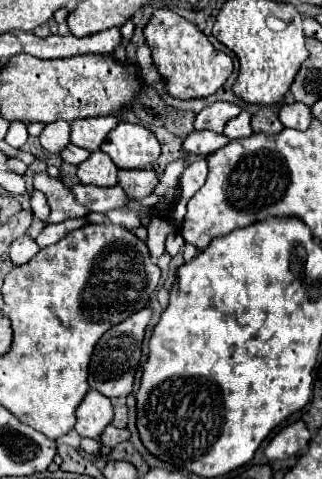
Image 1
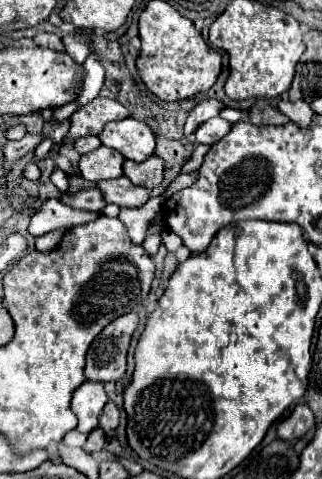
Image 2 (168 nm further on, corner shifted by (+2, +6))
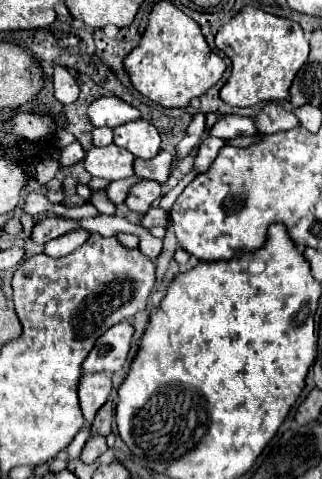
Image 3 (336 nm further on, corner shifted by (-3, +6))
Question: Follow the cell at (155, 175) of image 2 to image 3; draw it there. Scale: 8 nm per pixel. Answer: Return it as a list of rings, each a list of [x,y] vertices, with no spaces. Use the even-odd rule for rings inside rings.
[[[160,151],[152,159],[136,159],[134,161],[134,171],[142,179],[152,179],[158,183],[166,183],[170,177],[170,165],[172,165],[172,153]]]

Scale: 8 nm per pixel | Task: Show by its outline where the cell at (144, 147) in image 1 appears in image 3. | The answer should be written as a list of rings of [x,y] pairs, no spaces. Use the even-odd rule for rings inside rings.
[[[144,119],[116,127],[114,143],[140,159],[152,159],[160,151],[160,135],[156,127]]]

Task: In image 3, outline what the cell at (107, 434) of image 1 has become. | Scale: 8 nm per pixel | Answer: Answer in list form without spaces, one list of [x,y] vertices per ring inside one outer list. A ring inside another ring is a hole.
[[[92,437],[92,439],[84,445],[84,449],[82,449],[82,453],[80,453],[80,461],[82,461],[82,463],[94,463],[106,449],[108,449],[108,447],[106,447],[106,439],[104,439],[104,437]]]

